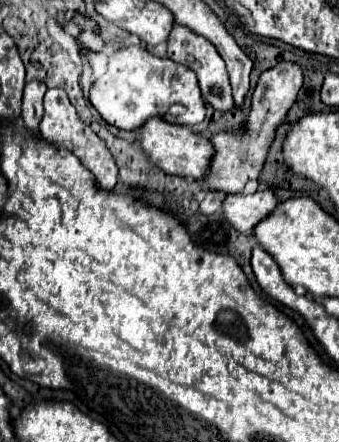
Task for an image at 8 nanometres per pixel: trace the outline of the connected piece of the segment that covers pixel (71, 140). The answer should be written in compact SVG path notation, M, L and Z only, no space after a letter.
M47 89L45 93L45 113L43 113L43 119L39 123L39 131L41 131L41 137L45 137L49 143L55 143L55 145L65 145L73 155L79 157L79 161L95 175L97 183L105 189L105 191L113 191L115 183L117 183L117 165L113 161L113 155L109 153L107 145L91 131L89 125L85 125L75 107L69 103L67 99L67 93L63 89Z

